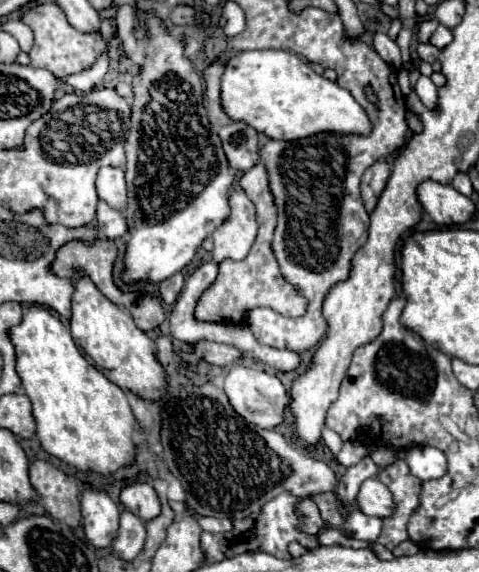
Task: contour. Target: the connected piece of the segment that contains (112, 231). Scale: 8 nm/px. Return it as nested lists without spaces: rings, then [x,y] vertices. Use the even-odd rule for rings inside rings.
[[[99,201],[97,205],[97,227],[99,227],[99,233],[107,239],[117,239],[127,233],[125,215],[109,207],[105,201]]]

